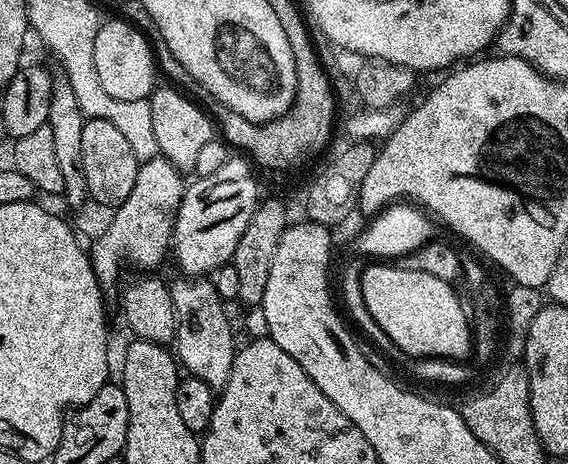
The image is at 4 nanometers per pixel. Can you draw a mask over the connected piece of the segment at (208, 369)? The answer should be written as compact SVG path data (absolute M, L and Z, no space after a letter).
M181 275L180 280L171 281L172 301L176 315L176 338L174 355L179 367L194 378L202 378L206 386L219 394L230 382L230 370L238 351L238 343L232 337L232 324L228 321L225 301L218 298L211 279Z

